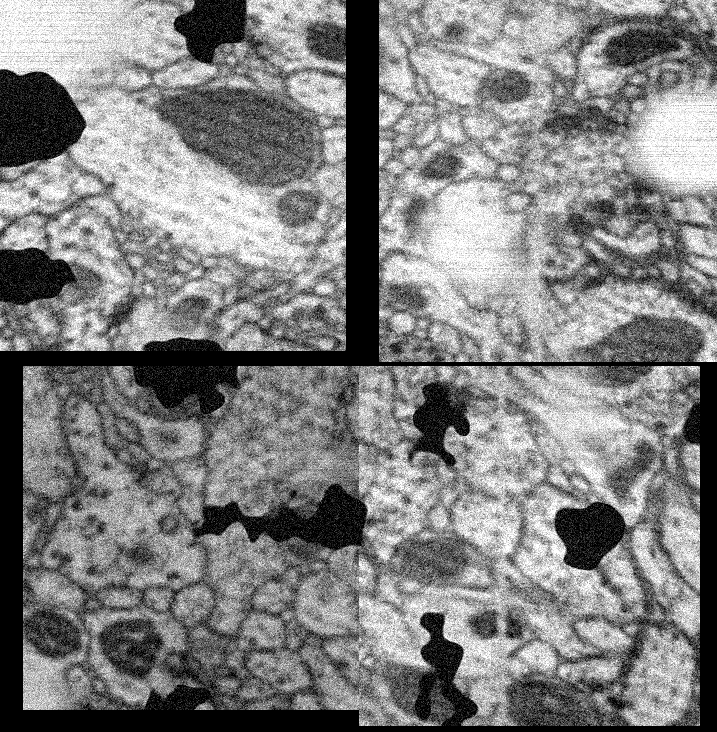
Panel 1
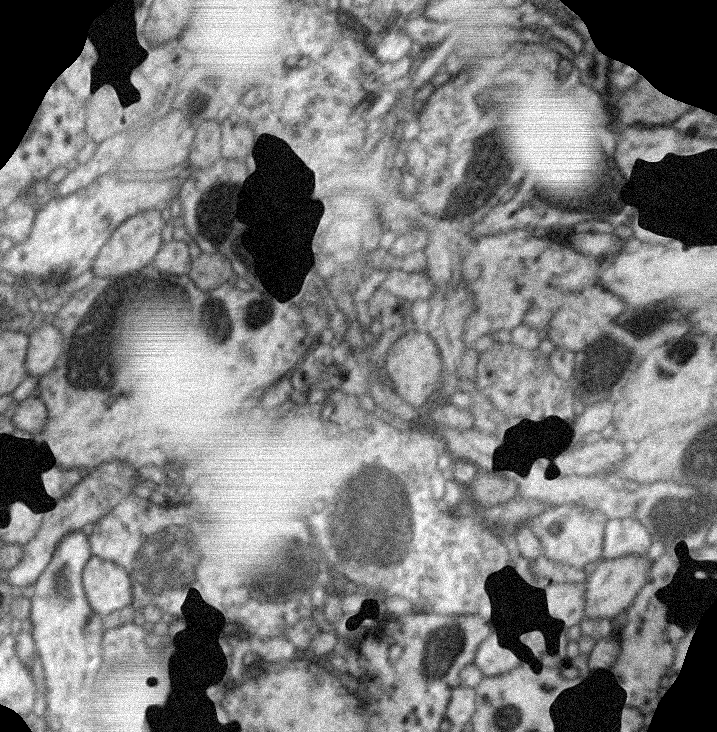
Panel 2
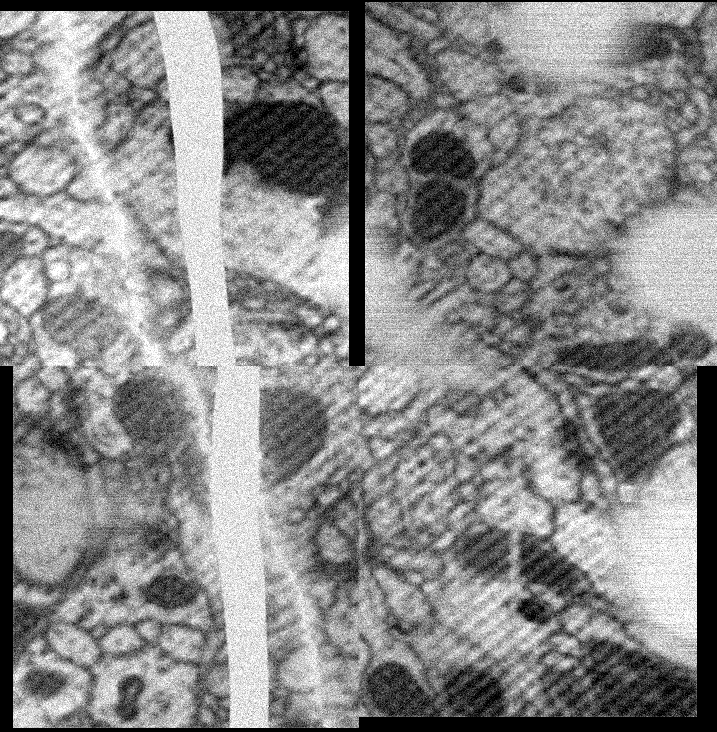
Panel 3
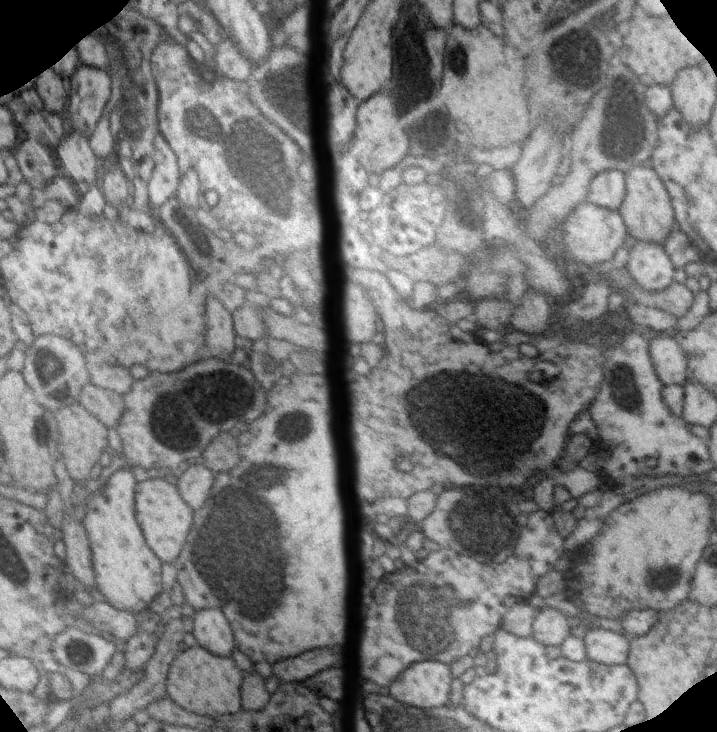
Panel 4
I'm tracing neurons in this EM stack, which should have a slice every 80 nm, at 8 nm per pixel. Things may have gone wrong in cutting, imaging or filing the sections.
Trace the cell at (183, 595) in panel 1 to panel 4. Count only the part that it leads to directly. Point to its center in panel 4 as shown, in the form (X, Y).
(669, 360)

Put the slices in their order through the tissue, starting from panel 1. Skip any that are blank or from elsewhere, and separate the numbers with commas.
1, 2, 3, 4

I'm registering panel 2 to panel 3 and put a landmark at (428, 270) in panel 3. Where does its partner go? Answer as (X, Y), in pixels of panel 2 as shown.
(309, 285)

